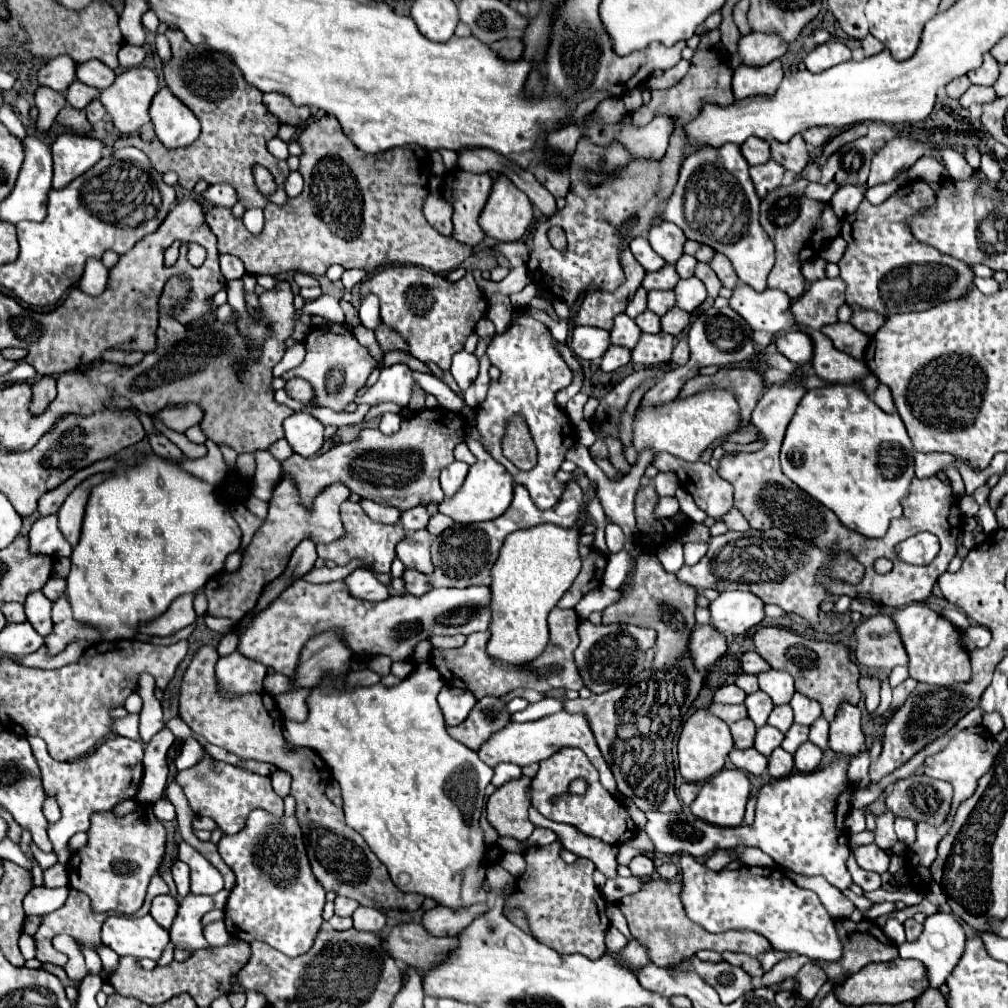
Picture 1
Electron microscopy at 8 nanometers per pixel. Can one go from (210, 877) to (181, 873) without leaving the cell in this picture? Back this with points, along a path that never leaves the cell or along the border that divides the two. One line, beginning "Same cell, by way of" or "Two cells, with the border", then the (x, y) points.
Two cells, with the border (177, 860), (184, 861), (184, 863), (187, 863), (187, 866), (190, 866), (191, 892)

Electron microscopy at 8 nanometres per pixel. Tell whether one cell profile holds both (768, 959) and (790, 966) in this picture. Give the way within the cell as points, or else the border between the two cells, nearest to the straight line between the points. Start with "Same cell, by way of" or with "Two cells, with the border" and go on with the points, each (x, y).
Two cells, with the border (765, 972), (770, 971), (772, 967), (774, 967), (774, 965), (776, 965), (778, 962), (786, 958), (787, 955)

